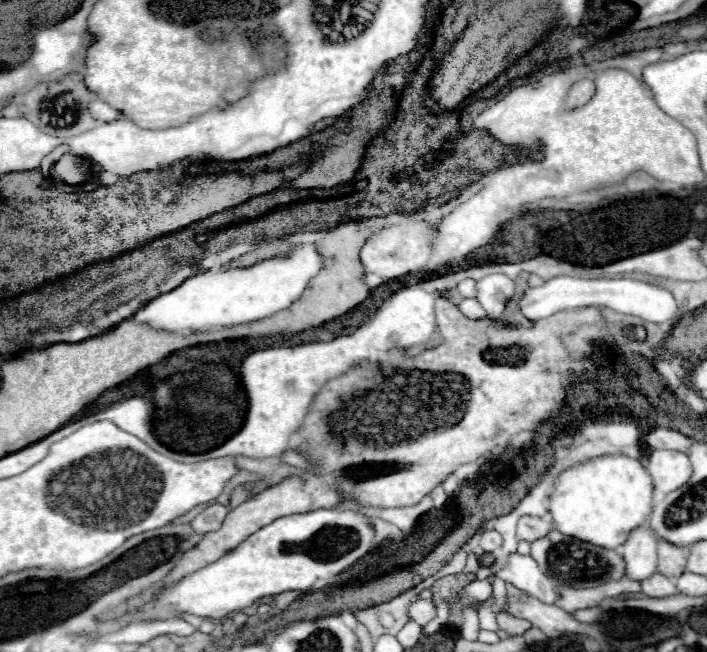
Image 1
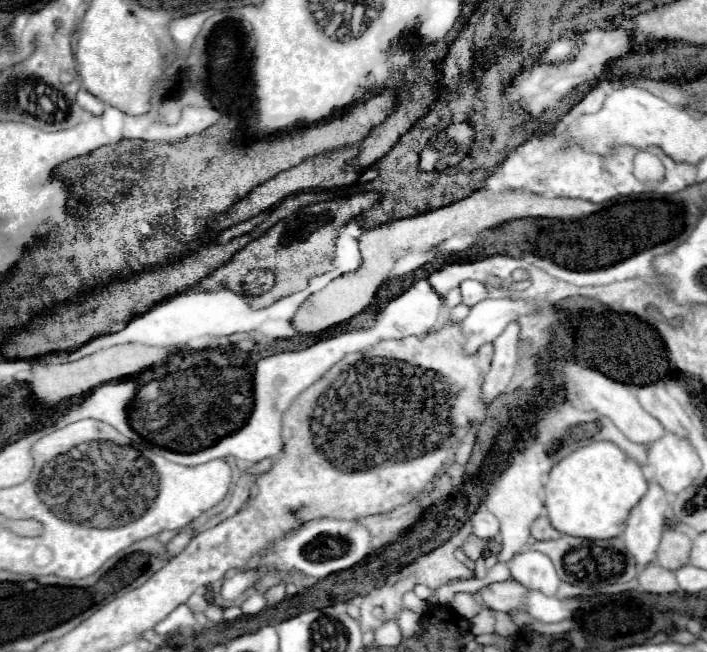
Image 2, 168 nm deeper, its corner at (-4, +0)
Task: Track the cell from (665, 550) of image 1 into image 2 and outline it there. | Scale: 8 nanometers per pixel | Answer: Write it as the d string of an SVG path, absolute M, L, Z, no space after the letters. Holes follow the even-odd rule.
M667 530L657 550L657 564L667 570L679 570L681 566L689 564L689 554L691 554L691 538L681 532Z

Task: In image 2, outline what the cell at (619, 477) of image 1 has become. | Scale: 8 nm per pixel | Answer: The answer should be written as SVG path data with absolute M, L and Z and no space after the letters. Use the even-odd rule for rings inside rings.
M593 442L553 466L545 486L545 506L555 530L589 540L619 538L633 506L647 494L641 466L613 442Z

